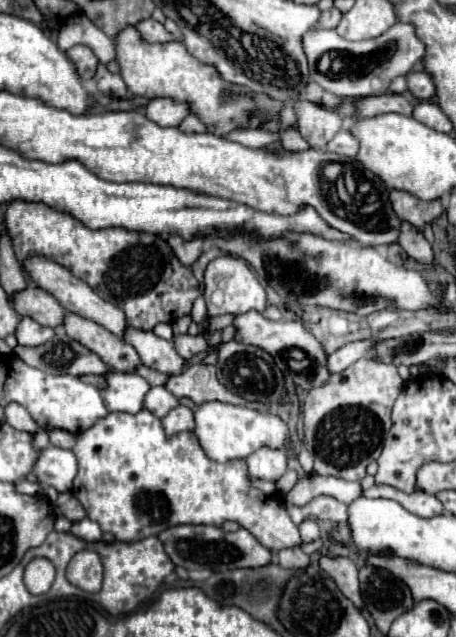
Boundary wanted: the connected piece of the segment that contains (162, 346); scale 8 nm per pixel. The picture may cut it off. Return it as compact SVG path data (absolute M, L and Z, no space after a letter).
M128 327L124 333L124 341L138 351L142 363L150 369L156 369L166 375L182 373L182 369L188 369L186 359L178 357L174 343L160 339L152 331L140 331L140 329Z

